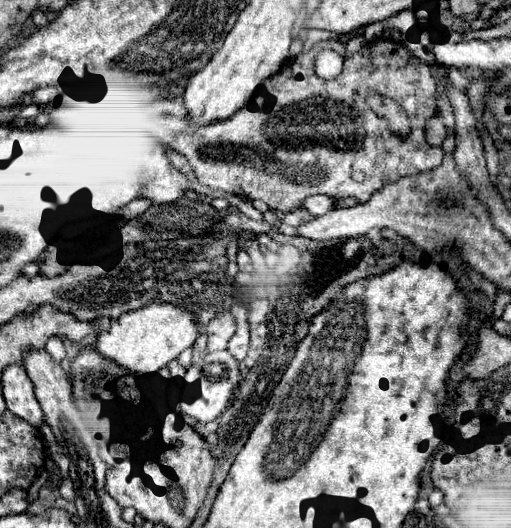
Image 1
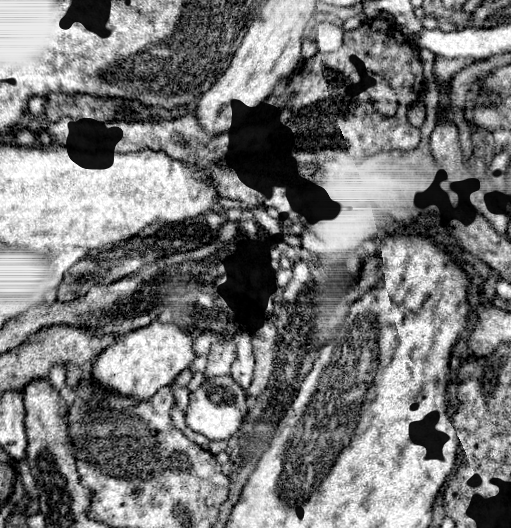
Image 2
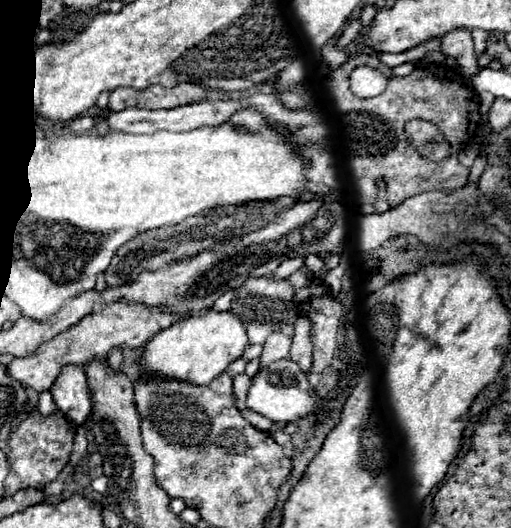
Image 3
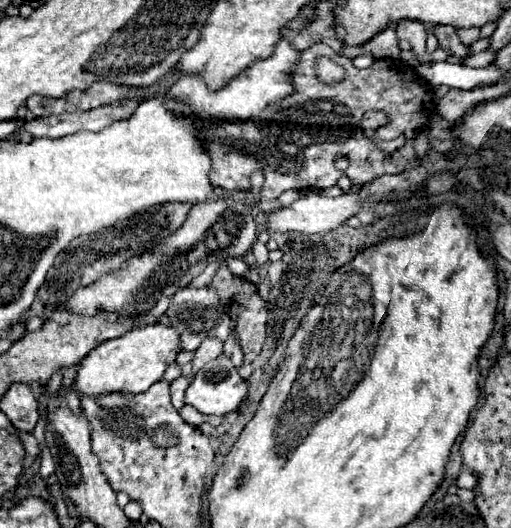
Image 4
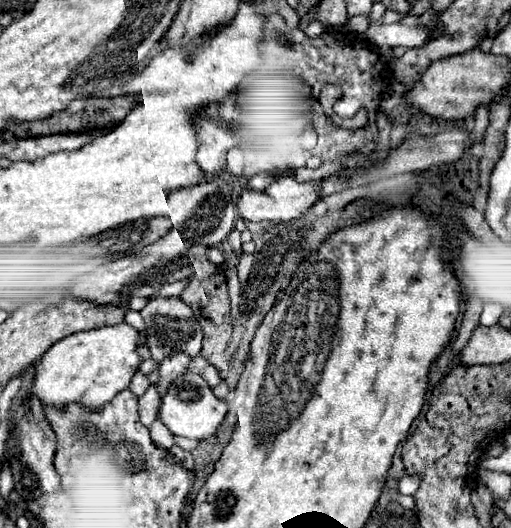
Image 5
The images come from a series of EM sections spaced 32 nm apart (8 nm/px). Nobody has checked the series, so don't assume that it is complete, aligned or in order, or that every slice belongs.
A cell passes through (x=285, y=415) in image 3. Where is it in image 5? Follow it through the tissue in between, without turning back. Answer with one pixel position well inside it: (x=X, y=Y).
(x=189, y=409)

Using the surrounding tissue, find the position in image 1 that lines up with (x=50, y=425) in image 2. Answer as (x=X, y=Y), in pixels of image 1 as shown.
(x=62, y=398)

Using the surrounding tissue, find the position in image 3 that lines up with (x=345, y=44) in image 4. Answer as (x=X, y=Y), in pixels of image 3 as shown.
(x=387, y=52)

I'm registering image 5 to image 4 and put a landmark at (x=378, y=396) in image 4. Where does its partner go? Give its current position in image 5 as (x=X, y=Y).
(x=330, y=412)

